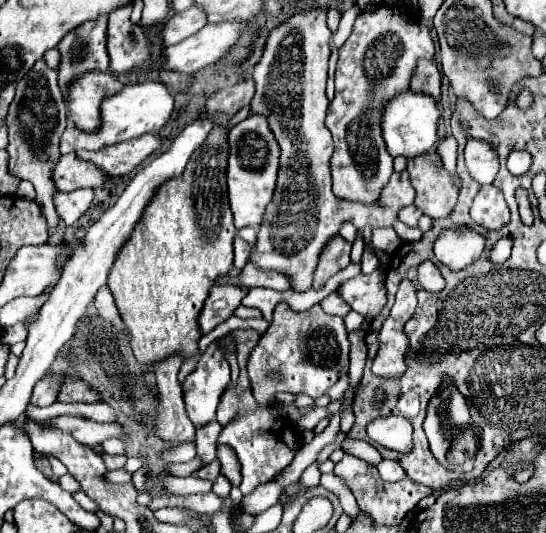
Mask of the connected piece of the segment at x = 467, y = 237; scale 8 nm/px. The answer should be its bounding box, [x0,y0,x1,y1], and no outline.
[435,229,485,271]

